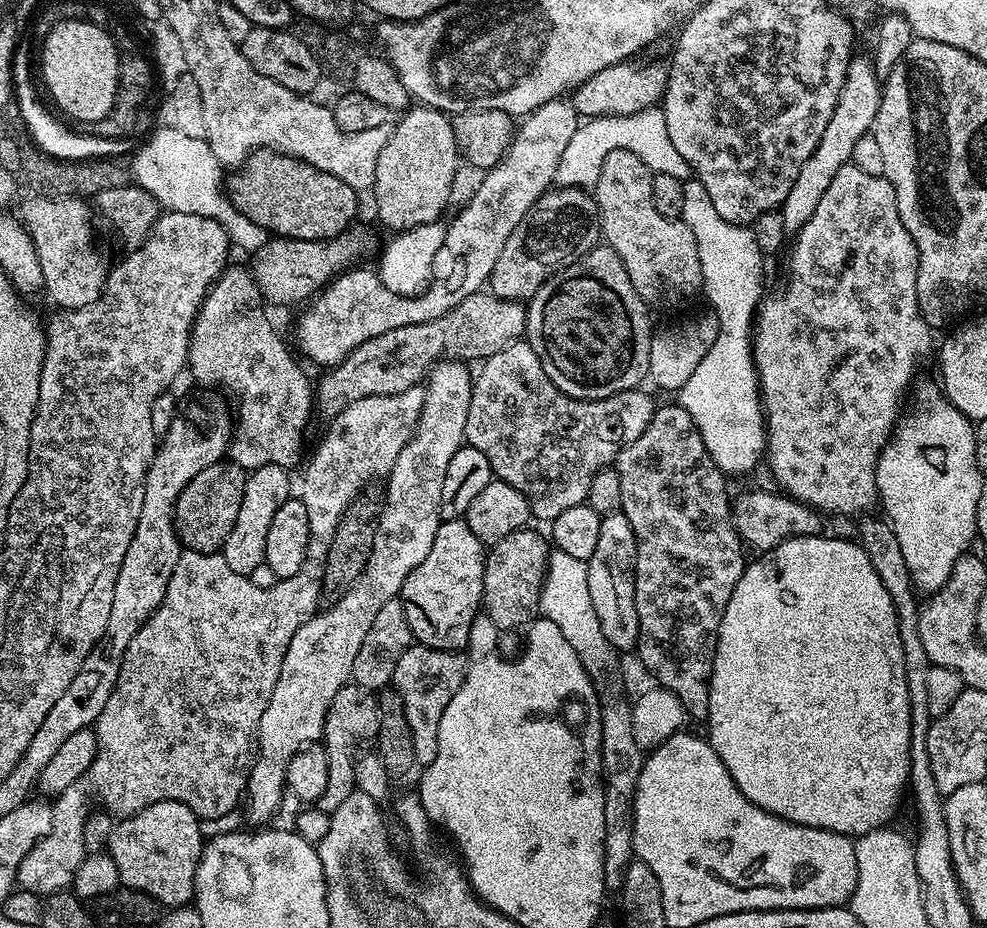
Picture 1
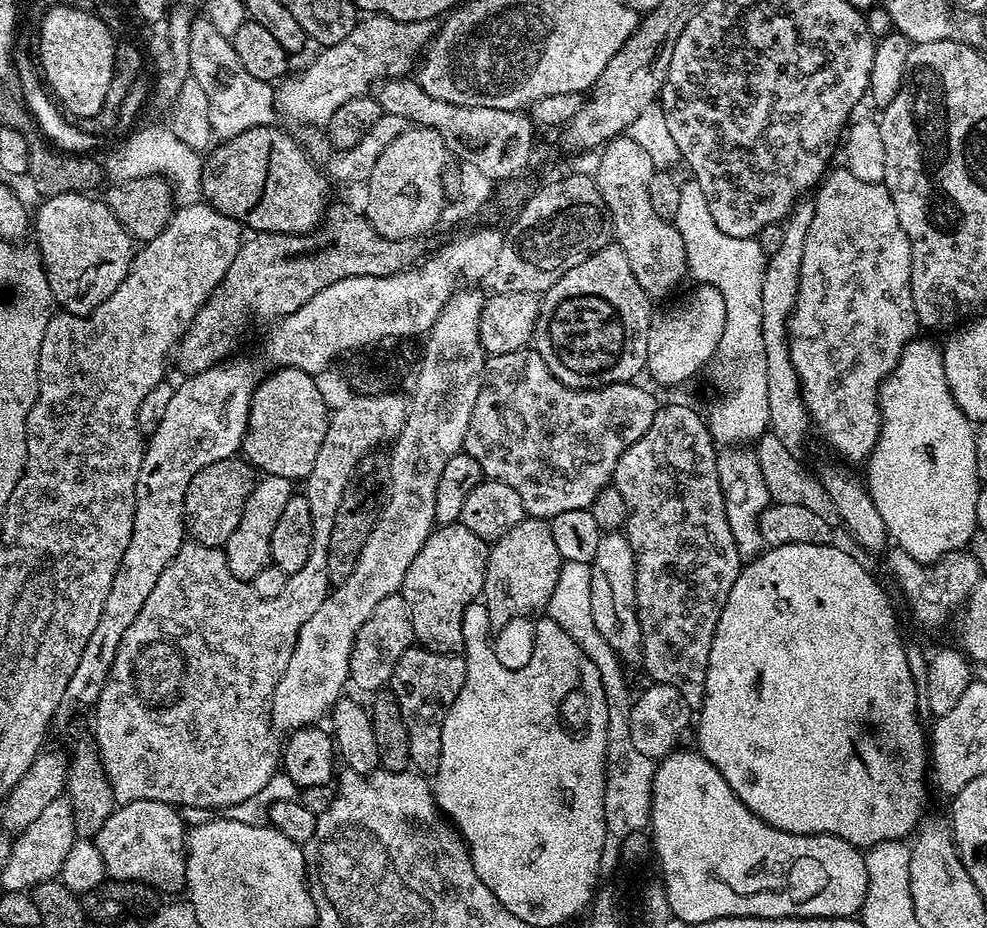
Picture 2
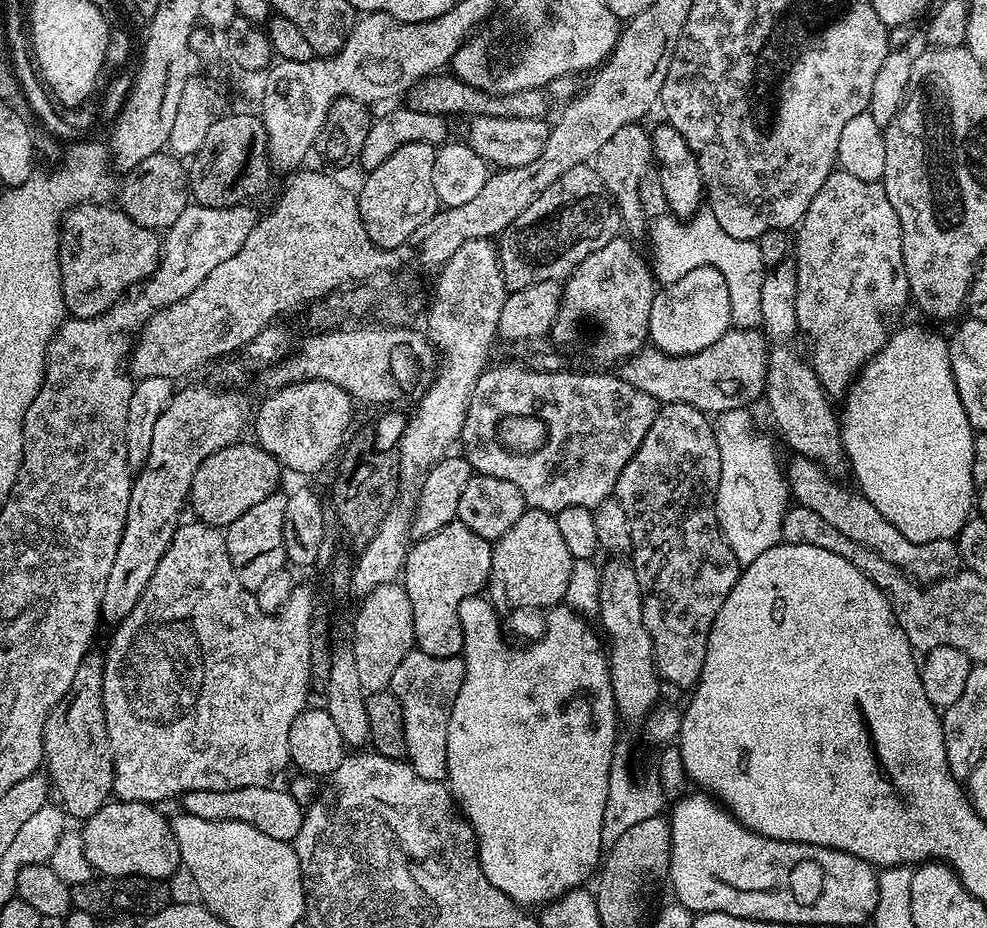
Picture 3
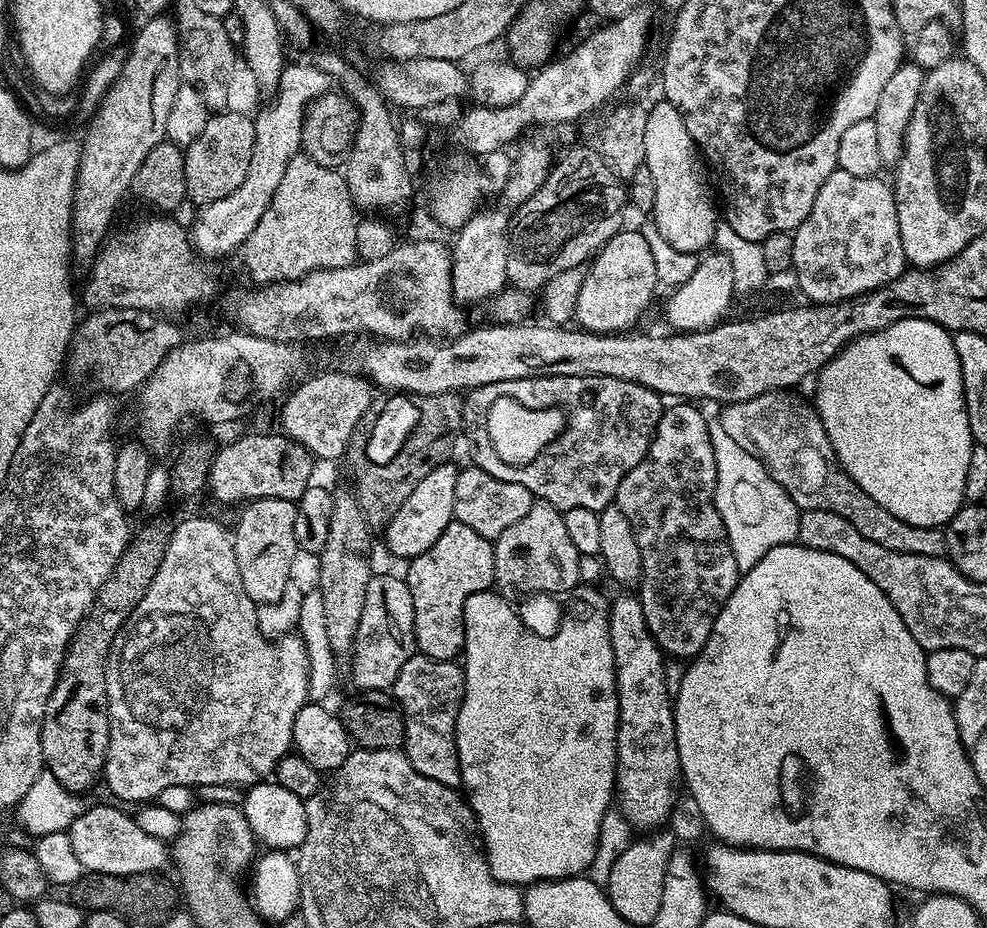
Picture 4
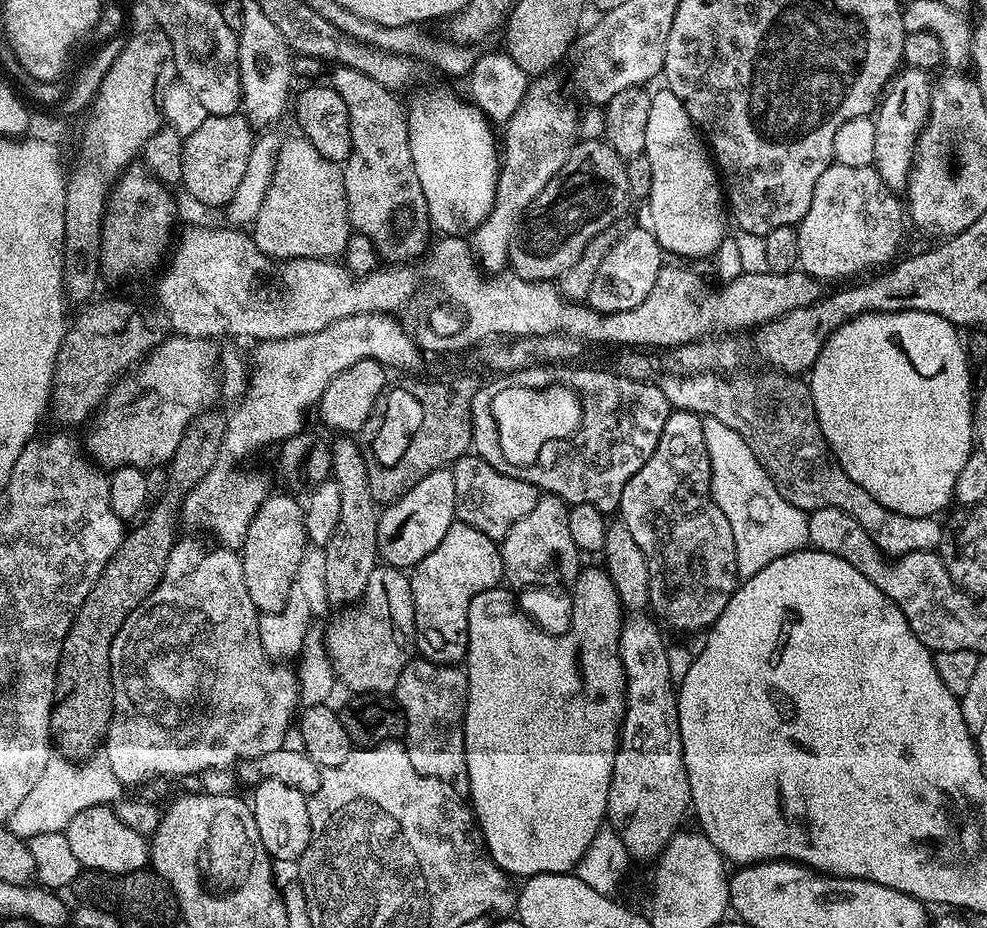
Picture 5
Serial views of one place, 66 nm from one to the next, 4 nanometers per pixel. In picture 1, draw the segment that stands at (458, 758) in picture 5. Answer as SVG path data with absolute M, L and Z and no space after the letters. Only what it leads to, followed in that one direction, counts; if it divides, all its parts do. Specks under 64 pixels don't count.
M413 643L402 658L398 658L391 687L402 698L402 706L406 706L406 722L410 722L417 765L426 766L434 762L438 754L438 726L442 722L442 714L446 706L450 706L454 694L458 694L467 673L468 658L464 652L434 650L425 644Z

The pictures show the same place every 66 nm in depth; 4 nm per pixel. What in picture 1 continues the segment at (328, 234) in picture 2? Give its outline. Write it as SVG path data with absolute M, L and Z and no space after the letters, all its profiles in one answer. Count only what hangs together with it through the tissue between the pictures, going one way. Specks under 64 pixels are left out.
M353 226L338 234L333 240L289 240L287 238L272 238L263 244L254 254L256 260L250 264L252 277L260 288L260 295L269 305L272 304L300 304L303 300L311 301L329 282L336 279L341 273L349 271L359 265L376 248L376 240L368 228Z

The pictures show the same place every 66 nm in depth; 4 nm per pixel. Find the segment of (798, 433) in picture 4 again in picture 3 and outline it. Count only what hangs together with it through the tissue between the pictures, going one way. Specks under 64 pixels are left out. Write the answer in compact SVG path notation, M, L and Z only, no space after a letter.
M796 458L793 461L793 464L786 468L791 499L801 508L809 508L814 510L814 514L822 514L822 518L826 518L830 526L838 526L838 530L842 530L846 538L882 554L882 558L886 558L888 562L894 562L894 566L898 566L903 572L907 572L909 576L920 582L935 582L949 575L957 567L955 539L915 544L910 538L906 538L906 534L902 534L902 530L898 530L898 526L886 522L886 518L882 518L882 514L874 510L874 506L860 491L853 490L851 487L843 488L836 481L839 479L829 475L815 460Z

